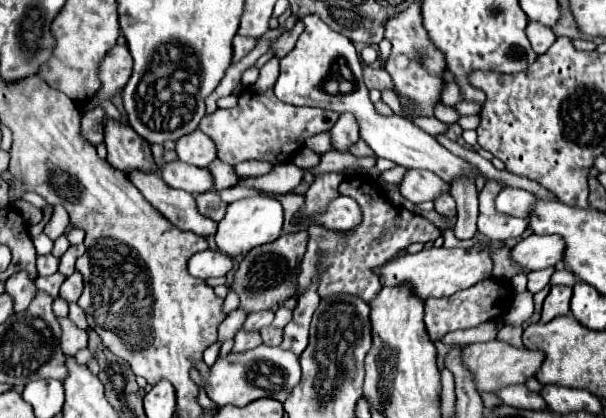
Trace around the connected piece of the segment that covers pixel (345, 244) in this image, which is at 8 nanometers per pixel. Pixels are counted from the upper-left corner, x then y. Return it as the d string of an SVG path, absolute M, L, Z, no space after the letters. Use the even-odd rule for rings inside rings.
M360 176L346 178L340 184L338 192L342 196L354 198L362 206L362 224L354 230L346 232L326 230L318 225L313 225L307 230L309 234L308 250L306 250L304 262L302 262L298 294L316 278L316 264L324 264L326 272L320 276L320 292L318 292L322 298L328 298L334 294L350 294L350 296L356 296L356 298L364 300L366 304L370 304L382 290L378 276L374 274L374 268L386 264L400 250L404 250L406 246L410 246L414 242L422 242L422 244L426 244L430 240L434 242L440 236L440 230L424 216L418 216L406 208L396 210L386 200L386 194L382 194L382 198L380 198L378 190ZM318 252L324 252L324 254L318 256Z

